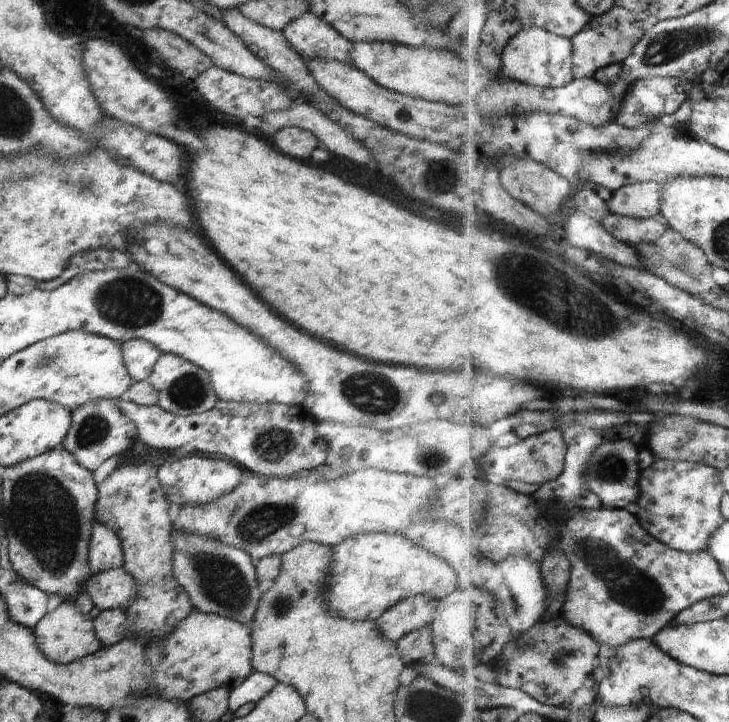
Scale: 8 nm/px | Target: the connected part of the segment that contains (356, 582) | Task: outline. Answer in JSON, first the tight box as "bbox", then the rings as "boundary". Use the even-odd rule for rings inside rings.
{"bbox":[326,534,457,620],"boundary":[[[358,534],[332,546],[329,589],[326,604],[333,614],[348,620],[378,620],[390,606],[426,594],[433,599],[444,599],[457,590],[457,574],[448,562],[430,554],[416,542],[400,534]]]}

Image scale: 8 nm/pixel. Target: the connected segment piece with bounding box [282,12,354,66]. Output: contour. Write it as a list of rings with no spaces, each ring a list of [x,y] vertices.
[[[310,12],[288,23],[282,33],[303,59],[328,59],[354,66],[350,56],[353,41]]]

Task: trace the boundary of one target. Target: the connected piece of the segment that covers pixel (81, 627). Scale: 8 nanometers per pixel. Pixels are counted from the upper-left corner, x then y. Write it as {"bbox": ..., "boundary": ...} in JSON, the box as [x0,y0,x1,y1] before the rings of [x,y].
{"bbox":[32,601,102,664],"boundary":[[[64,601],[55,610],[49,611],[32,630],[38,649],[55,664],[70,664],[80,658],[98,653],[102,644],[96,638],[93,620],[78,611],[73,601]]]}

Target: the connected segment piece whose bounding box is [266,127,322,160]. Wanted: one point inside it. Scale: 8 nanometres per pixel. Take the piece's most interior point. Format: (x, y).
(296, 142)

